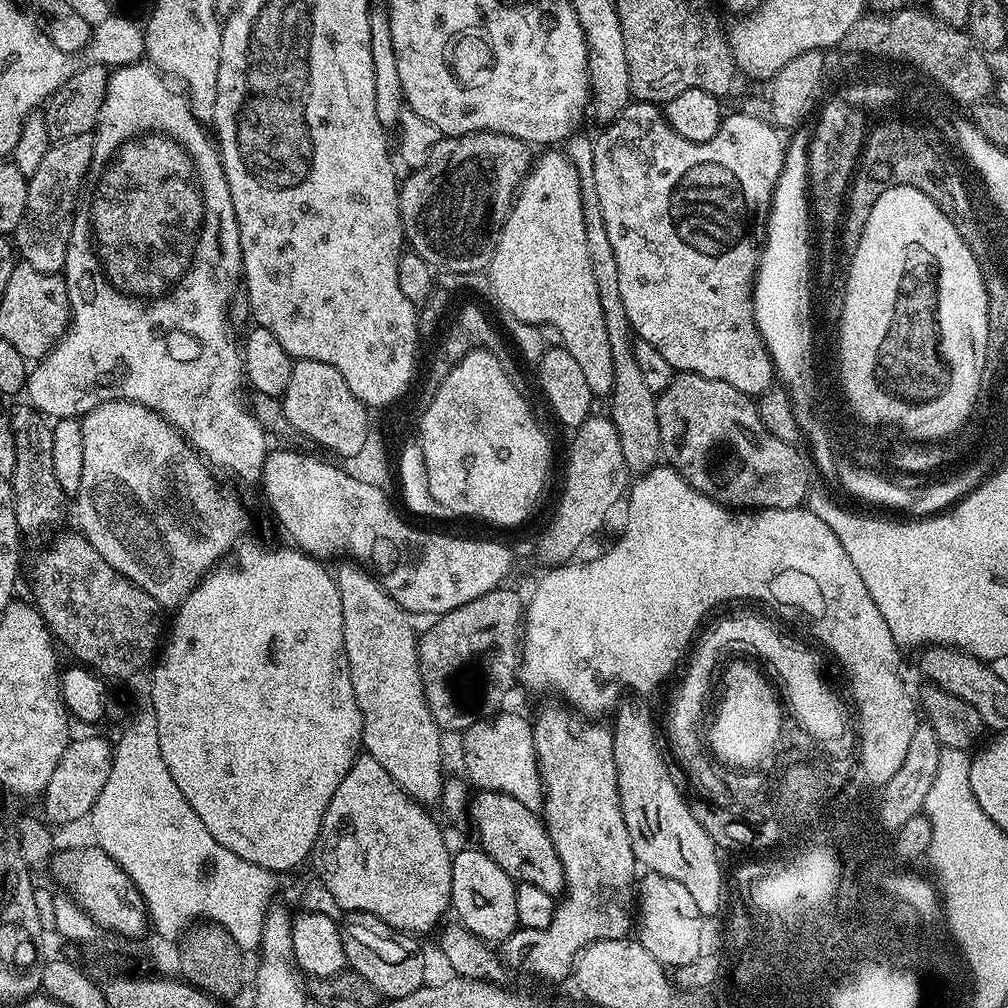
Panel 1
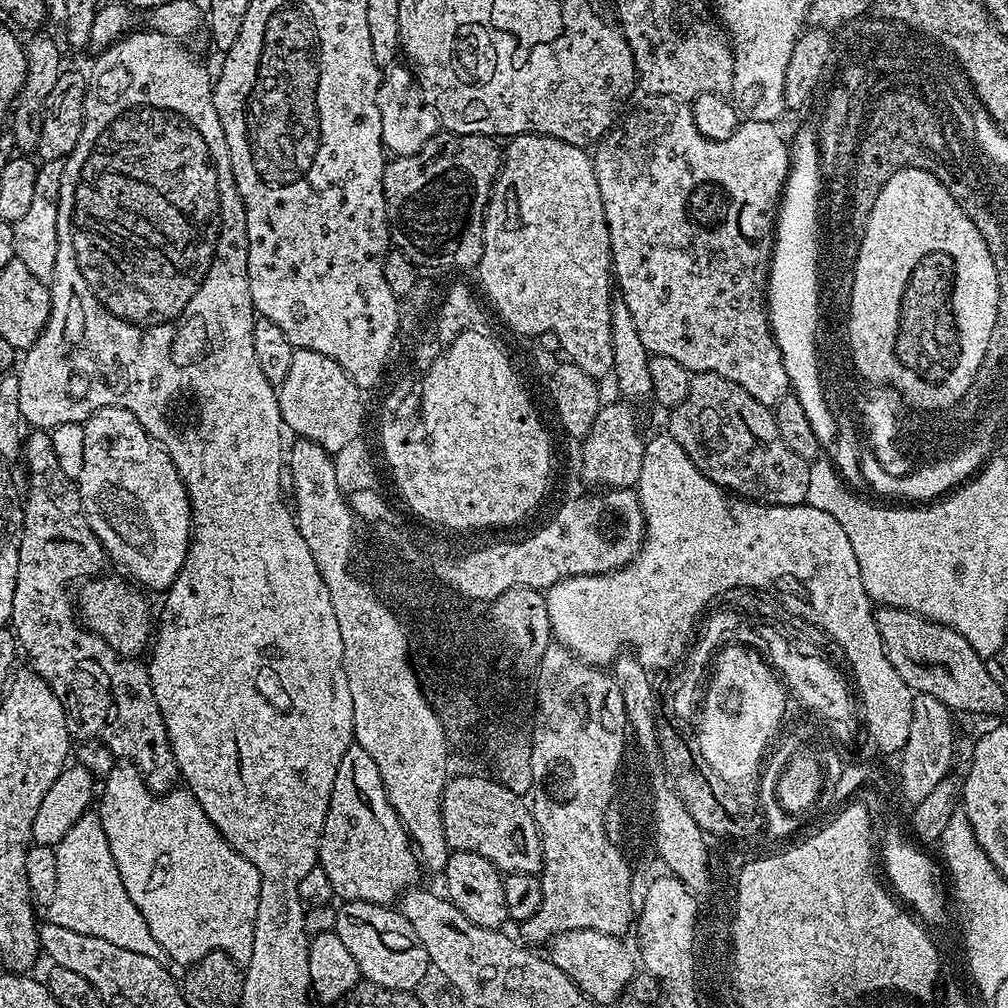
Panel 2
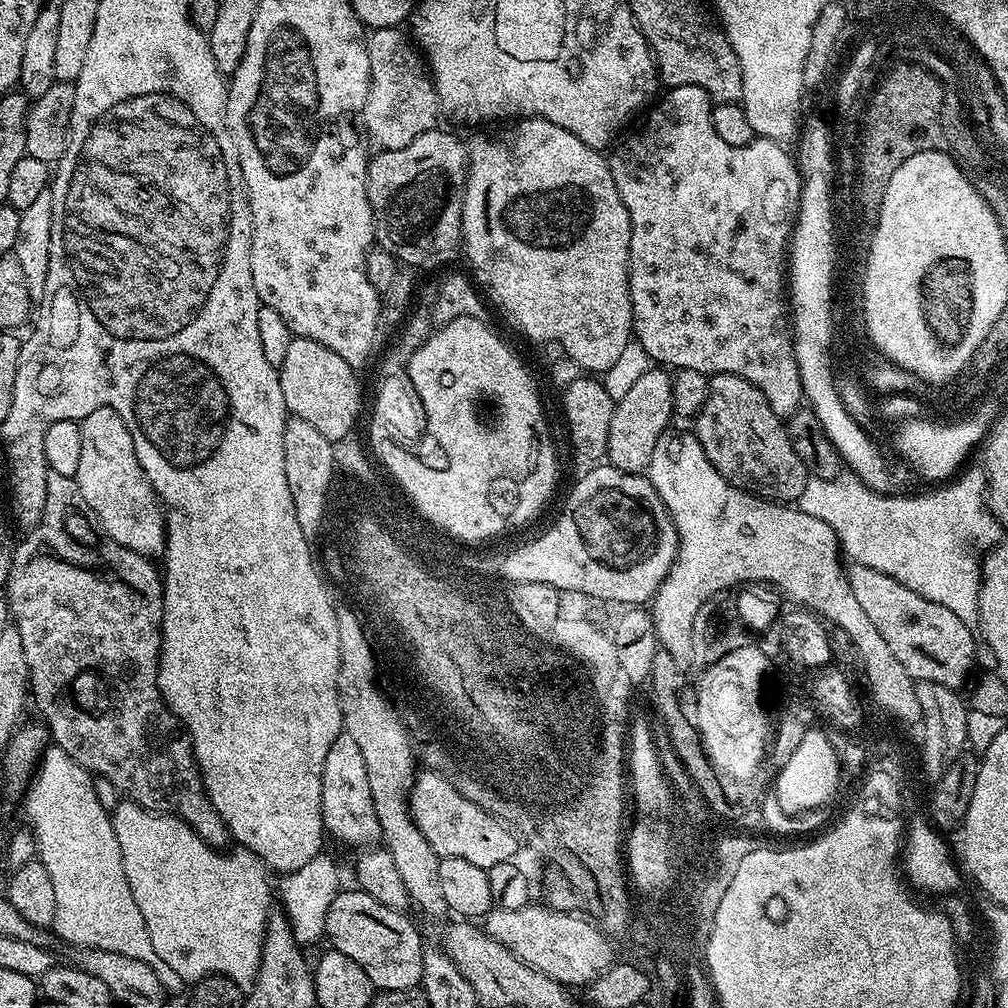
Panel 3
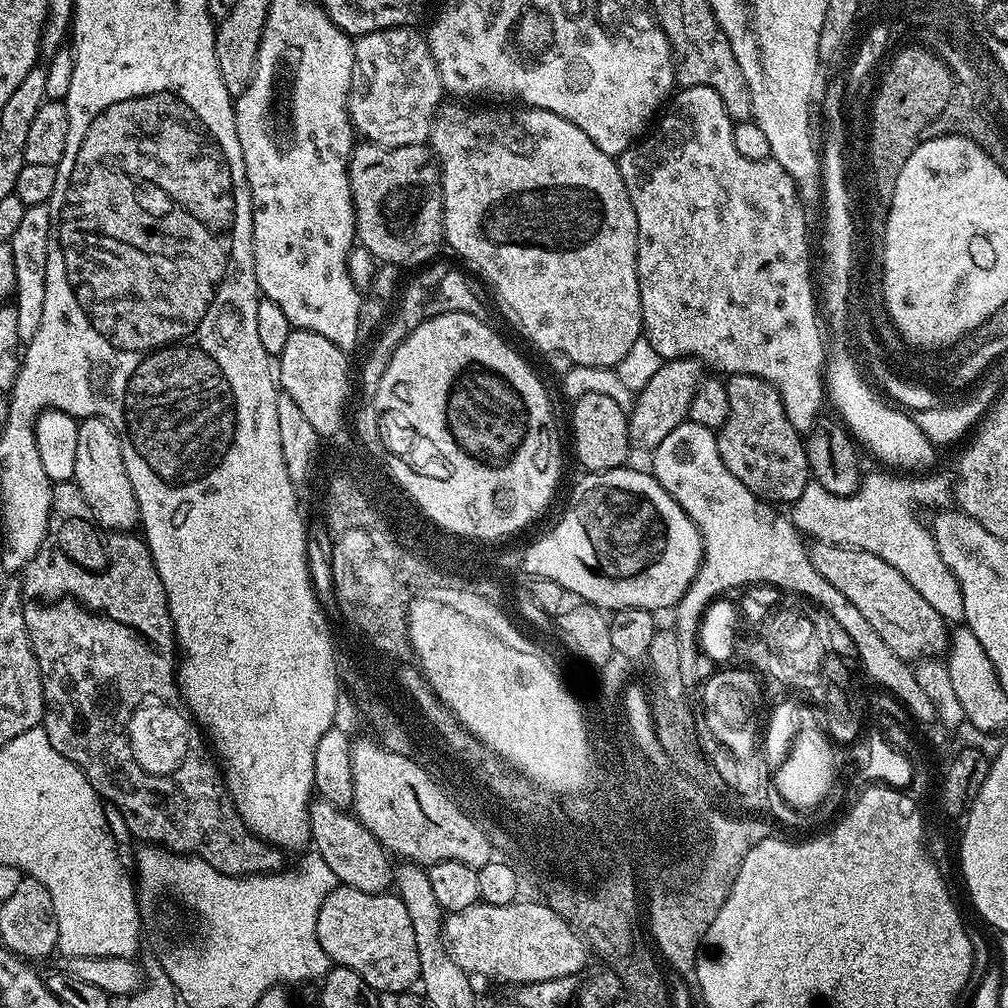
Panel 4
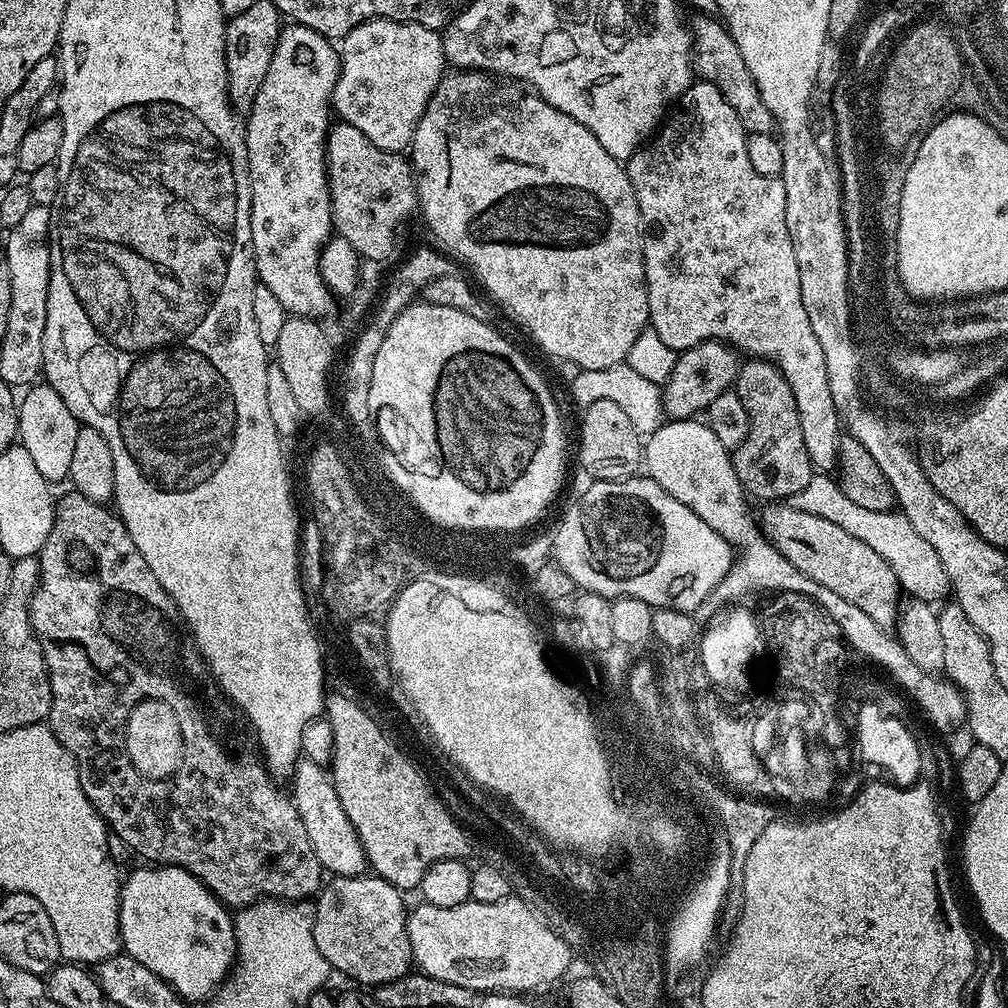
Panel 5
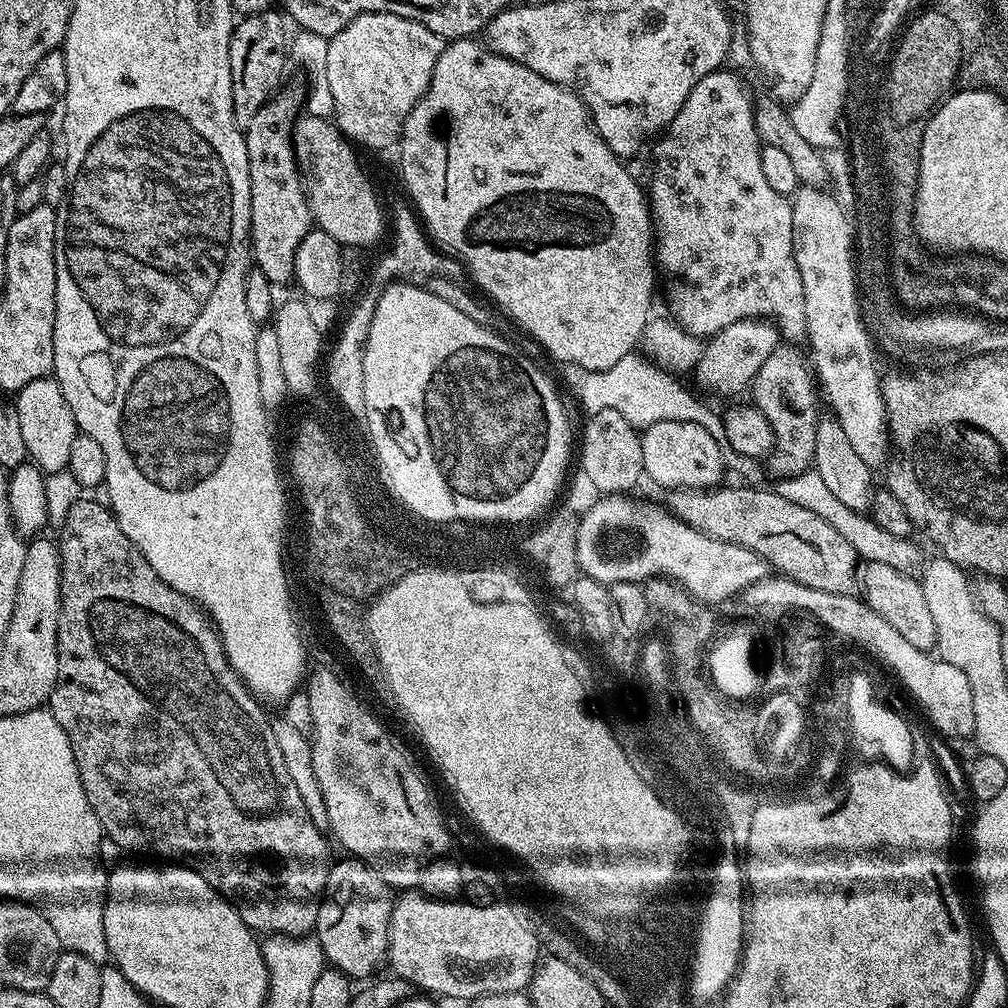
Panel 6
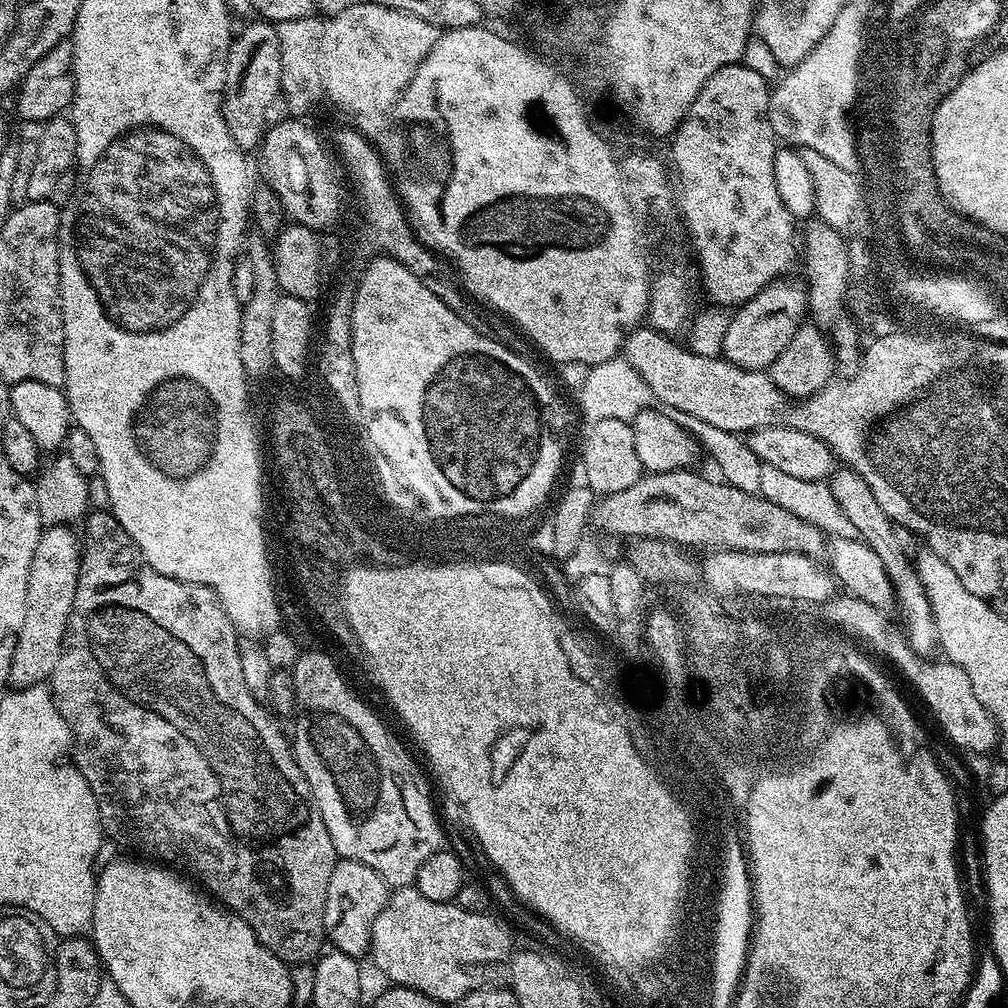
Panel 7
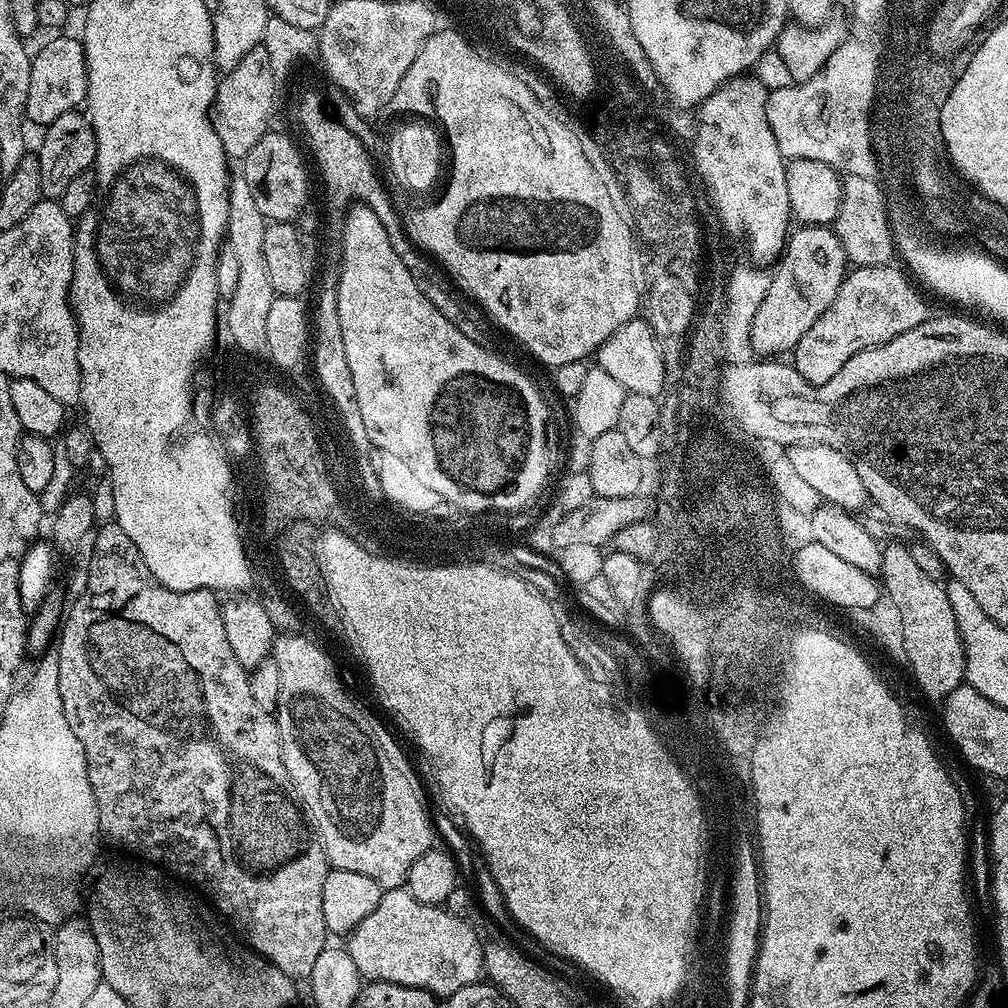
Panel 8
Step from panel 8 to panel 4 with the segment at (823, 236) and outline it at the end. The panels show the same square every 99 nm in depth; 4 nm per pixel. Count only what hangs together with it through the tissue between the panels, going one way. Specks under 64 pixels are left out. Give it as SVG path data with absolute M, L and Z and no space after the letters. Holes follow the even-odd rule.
M680 356L676 360L664 360L659 370L655 371L644 389L637 391L634 403L628 412L628 438L633 445L647 450L656 449L670 434L670 430L688 420L690 402L698 390L702 379L702 365L691 356Z

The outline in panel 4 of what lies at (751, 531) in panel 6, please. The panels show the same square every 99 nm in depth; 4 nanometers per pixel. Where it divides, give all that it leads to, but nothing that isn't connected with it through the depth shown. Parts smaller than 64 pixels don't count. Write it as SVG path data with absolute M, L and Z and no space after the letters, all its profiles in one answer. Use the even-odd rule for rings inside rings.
M827 542L813 543L810 555L818 574L834 586L854 607L874 626L874 634L886 642L894 654L898 654L903 660L912 662L923 656L940 656L947 651L950 639L950 628L944 616L890 566L890 562L882 562L874 554L870 554L861 548L846 548L842 544L830 544Z

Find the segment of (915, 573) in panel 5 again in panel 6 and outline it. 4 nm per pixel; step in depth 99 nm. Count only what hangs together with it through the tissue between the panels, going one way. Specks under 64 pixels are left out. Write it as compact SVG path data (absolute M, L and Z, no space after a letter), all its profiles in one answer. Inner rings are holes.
M809 470L797 476L777 479L775 482L777 484L774 484L774 491L786 498L786 502L794 502L797 506L803 506L805 510L814 510L818 518L826 518L826 522L834 526L834 530L838 530L838 534L842 534L842 538L846 538L850 546L854 546L857 557L868 562L882 562L886 566L894 566L894 570L899 572L911 573L916 570L912 568L921 567L920 552L916 549L914 541L902 538L898 534L890 534L890 530L886 530L871 515L855 512L845 503L838 502L838 498L834 498L830 490L826 490L826 485L822 483L822 474Z

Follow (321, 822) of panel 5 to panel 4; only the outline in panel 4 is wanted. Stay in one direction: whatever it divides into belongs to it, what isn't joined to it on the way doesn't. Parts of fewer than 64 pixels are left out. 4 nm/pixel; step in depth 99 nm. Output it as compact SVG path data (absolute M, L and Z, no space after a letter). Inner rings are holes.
M316 798L308 805L308 813L312 831L311 847L325 860L326 866L334 870L337 881L343 887L367 892L387 892L393 887L394 872L390 864L388 868L389 853L351 811L334 806L329 800Z

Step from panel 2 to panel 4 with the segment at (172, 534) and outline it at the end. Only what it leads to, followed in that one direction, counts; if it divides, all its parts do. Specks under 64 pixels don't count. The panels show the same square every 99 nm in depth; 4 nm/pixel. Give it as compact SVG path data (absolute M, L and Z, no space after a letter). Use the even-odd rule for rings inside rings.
M86 416L79 421L78 454L74 457L74 483L80 487L82 498L92 511L92 518L101 529L117 528L117 533L124 534L137 527L140 519L138 502L134 498L134 486L130 486L130 478L126 474L126 466L122 462L122 446L116 432L101 416Z

